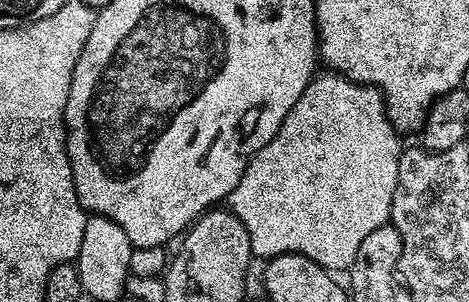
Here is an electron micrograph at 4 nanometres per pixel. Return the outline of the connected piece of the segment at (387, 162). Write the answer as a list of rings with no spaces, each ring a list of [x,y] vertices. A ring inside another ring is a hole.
[[[319,73],[308,84],[308,88],[300,96],[300,100],[296,100],[296,104],[292,104],[292,112],[288,112],[288,116],[284,116],[284,124],[280,124],[276,136],[272,136],[272,140],[268,140],[268,144],[264,144],[264,148],[260,148],[260,152],[256,152],[251,158],[244,176],[240,176],[240,184],[236,184],[236,188],[232,188],[228,208],[238,217],[240,224],[244,224],[250,241],[250,253],[255,259],[269,260],[281,254],[299,254],[308,256],[308,260],[320,264],[325,270],[346,272],[356,260],[356,252],[360,249],[360,244],[371,232],[376,232],[376,228],[390,222],[392,196],[396,192],[398,158],[402,155],[403,147],[398,146],[399,131],[394,129],[390,123],[390,117],[386,115],[386,103],[377,86],[362,86],[358,82],[348,80],[343,74],[325,73]]]

